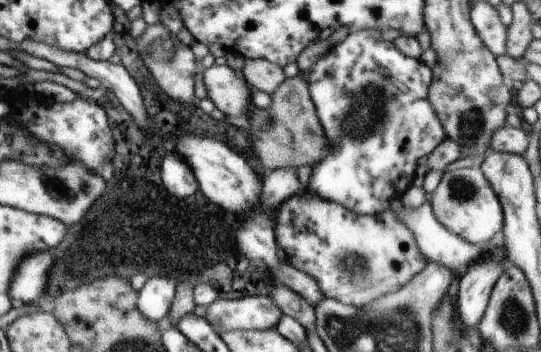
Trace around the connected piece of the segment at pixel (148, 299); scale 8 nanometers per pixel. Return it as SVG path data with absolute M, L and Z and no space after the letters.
M154 276L138 292L137 308L143 318L152 323L169 314L177 283L167 277Z

